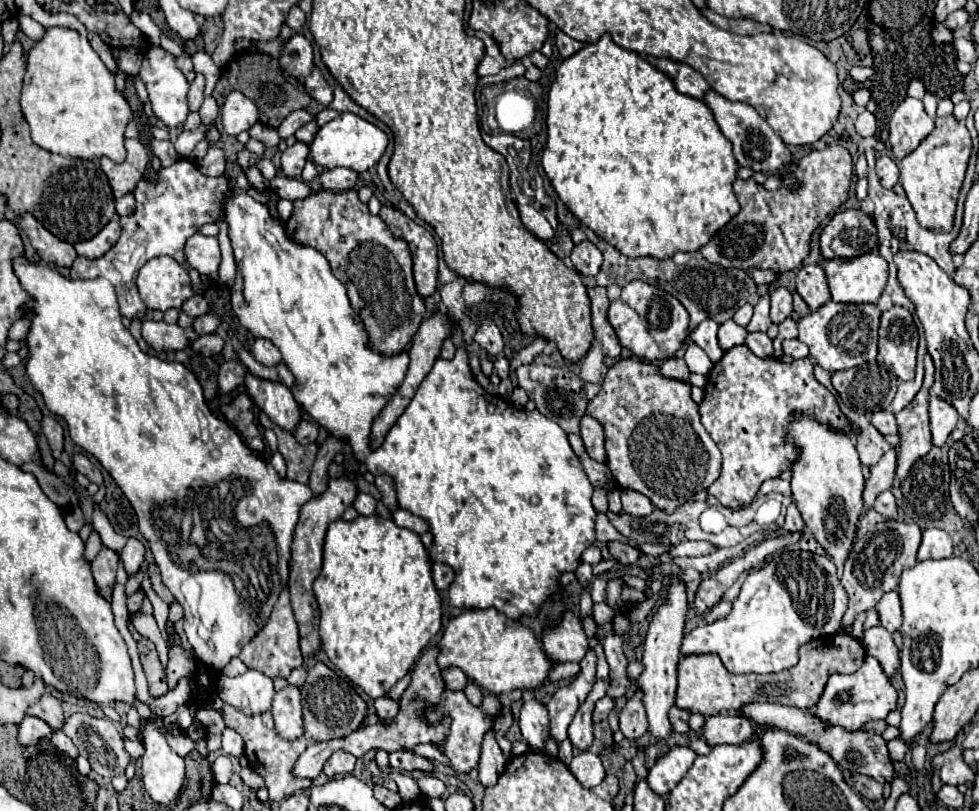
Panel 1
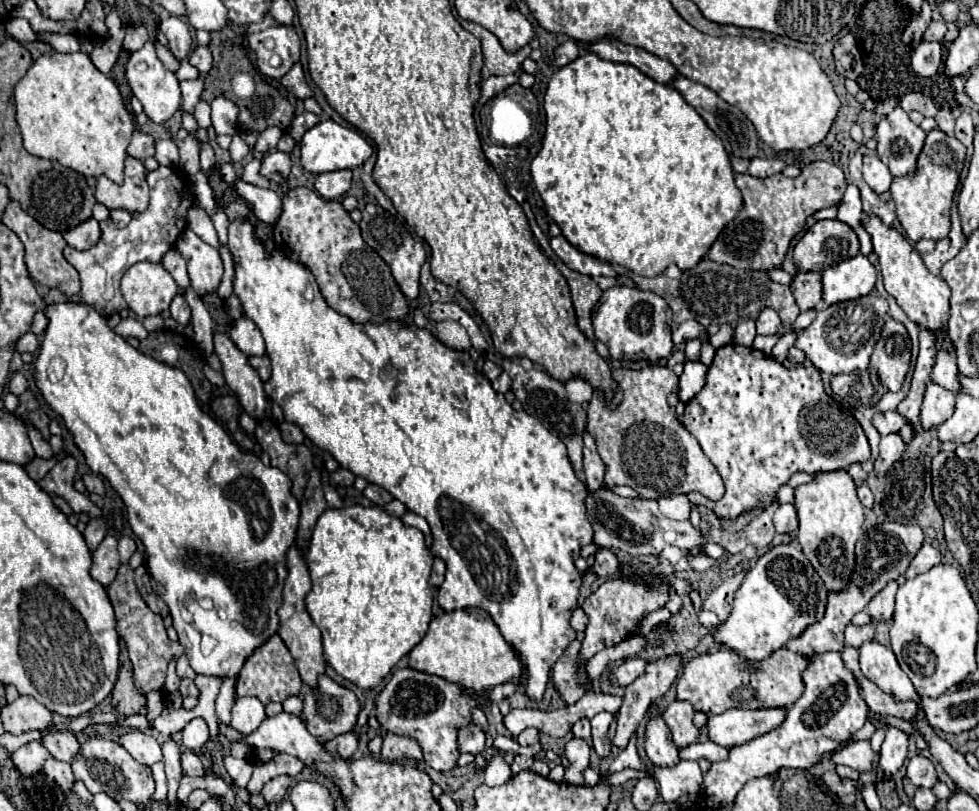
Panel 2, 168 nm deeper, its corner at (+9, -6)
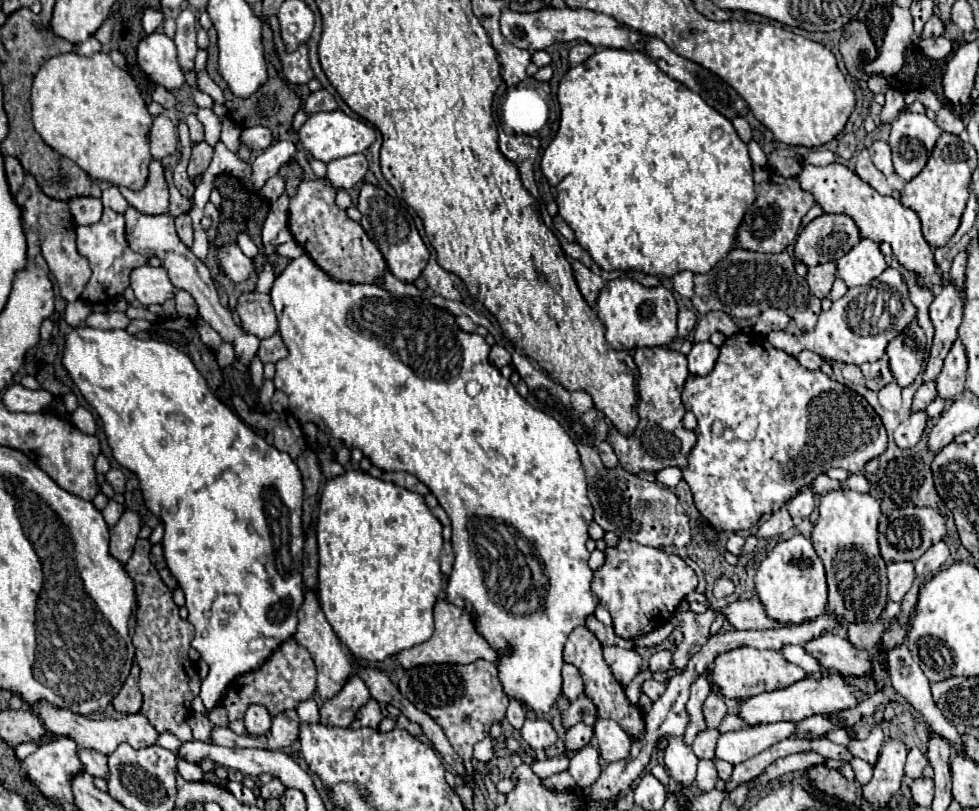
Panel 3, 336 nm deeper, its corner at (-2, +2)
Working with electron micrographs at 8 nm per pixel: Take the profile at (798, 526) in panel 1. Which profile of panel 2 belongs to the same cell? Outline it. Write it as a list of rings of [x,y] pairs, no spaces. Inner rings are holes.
[[[779,505],[779,509],[775,511],[775,517],[773,517],[773,523],[775,523],[777,533],[793,535],[797,531],[795,507],[793,505]]]

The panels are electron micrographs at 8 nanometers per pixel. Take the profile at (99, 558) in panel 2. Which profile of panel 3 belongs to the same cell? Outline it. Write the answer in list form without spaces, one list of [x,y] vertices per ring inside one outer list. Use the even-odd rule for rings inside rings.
[[[126,509],[120,521],[110,527],[110,553],[124,565],[134,549],[134,543],[140,533],[140,513]]]

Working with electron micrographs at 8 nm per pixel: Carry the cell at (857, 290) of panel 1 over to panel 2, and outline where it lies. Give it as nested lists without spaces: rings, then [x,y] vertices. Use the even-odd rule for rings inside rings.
[[[861,253],[849,261],[827,267],[821,275],[825,305],[853,301],[863,295],[869,295],[875,289],[877,279],[875,267]]]

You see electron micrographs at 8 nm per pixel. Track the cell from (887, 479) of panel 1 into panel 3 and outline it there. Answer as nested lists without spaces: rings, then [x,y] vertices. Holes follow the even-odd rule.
[[[916,411],[908,419],[904,419],[898,425],[898,429],[894,431],[894,439],[896,439],[898,447],[902,447],[902,449],[914,447],[920,441],[920,437],[922,437],[922,431],[926,427],[926,421],[928,421],[926,411]]]

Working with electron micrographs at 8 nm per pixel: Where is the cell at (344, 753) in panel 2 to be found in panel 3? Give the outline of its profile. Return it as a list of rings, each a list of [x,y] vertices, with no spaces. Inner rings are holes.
[[[370,699],[368,703],[364,703],[364,707],[360,707],[360,711],[356,713],[356,719],[352,721],[352,729],[358,729],[358,727],[372,727],[376,729],[378,723],[382,721],[382,711],[380,711],[380,705],[376,703],[376,699]]]

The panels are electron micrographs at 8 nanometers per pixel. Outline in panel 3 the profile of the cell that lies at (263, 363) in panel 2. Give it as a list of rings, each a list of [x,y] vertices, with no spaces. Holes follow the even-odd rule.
[[[274,333],[268,339],[260,341],[260,349],[258,349],[258,357],[262,359],[262,363],[276,363],[280,359],[284,359],[288,355],[288,349],[280,337],[280,333]]]

